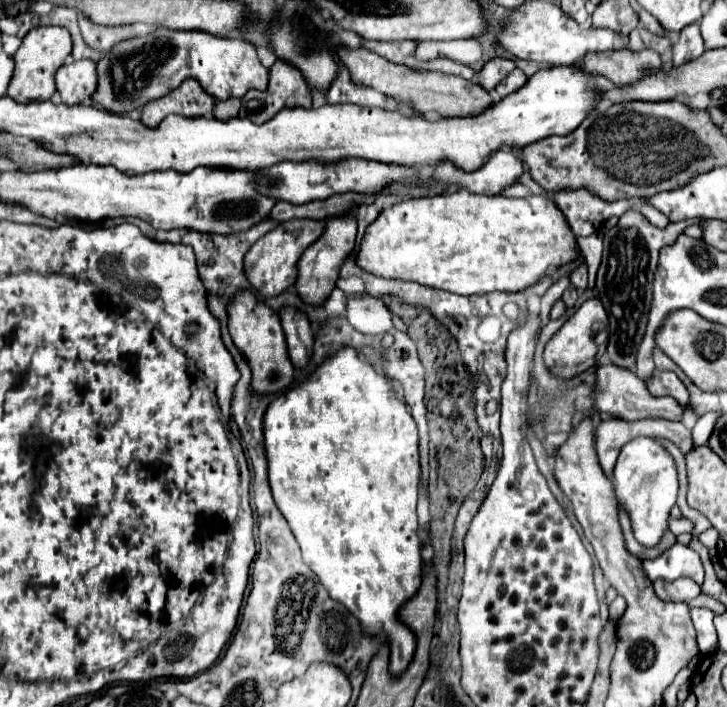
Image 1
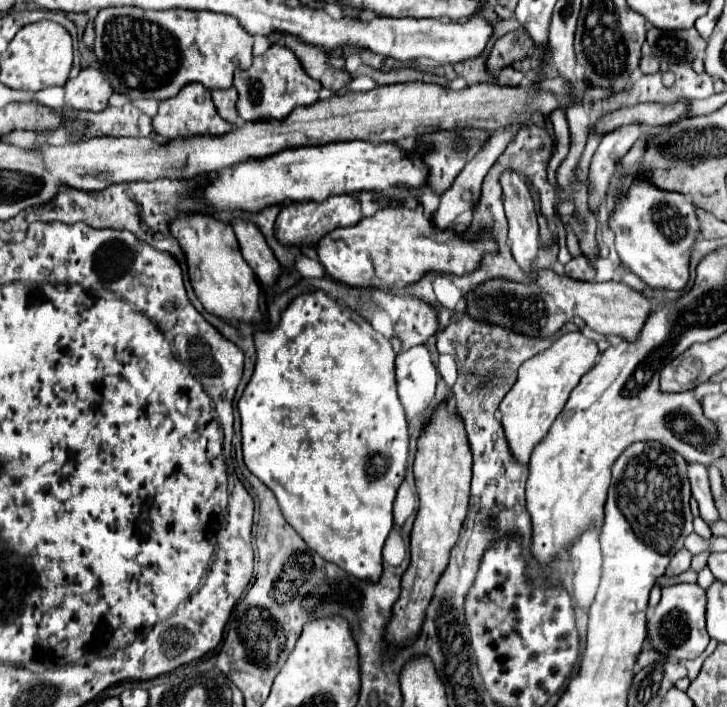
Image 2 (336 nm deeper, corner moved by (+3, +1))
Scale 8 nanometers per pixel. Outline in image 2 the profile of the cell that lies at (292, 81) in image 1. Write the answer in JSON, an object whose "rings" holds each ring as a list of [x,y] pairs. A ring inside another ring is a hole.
{"rings":[[[272,45],[264,55],[254,57],[250,69],[236,73],[234,87],[238,89],[238,115],[244,121],[262,121],[262,119],[284,119],[296,107],[308,107],[318,101],[318,91],[322,89],[320,81],[312,79],[296,59],[296,55],[282,45]]]}

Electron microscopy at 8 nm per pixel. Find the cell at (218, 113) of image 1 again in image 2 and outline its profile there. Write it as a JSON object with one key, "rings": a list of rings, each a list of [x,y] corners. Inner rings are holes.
{"rings":[[[220,89],[220,91],[212,91],[212,99],[214,99],[214,105],[220,113],[220,117],[228,123],[236,123],[238,121],[238,111],[236,111],[236,99],[238,99],[238,93],[236,89]]]}

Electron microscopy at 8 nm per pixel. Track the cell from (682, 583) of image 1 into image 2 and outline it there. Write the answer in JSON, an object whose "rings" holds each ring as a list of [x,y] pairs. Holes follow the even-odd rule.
{"rings":[[[678,583],[664,587],[662,599],[648,621],[648,633],[654,649],[680,661],[696,659],[710,641],[706,633],[706,591],[698,583]]]}

